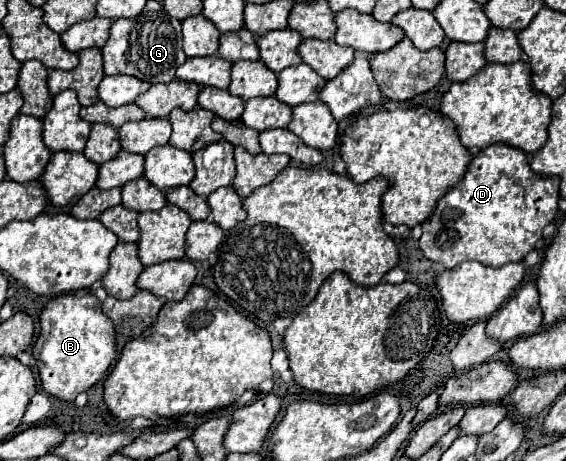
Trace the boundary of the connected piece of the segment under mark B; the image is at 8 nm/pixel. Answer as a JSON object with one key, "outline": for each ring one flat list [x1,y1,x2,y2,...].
{"outline":[[68,293,48,301,40,313,40,335,32,355,36,359,42,389,60,401,74,401,76,395,98,383,116,355,114,325,102,313,100,299,94,293]]}

